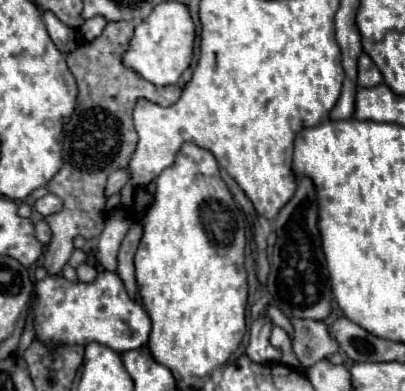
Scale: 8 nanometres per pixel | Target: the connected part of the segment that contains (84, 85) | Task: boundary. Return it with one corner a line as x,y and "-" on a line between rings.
127,21
107,23
103,33
95,41
81,41
77,51
67,55
69,71
75,75
79,95
75,113
65,127
63,137
63,167
49,181
49,191
63,199
63,211
45,217
53,231
53,239
47,245
43,267
47,275
63,275
63,267
73,253
73,239
85,231
103,231
105,223
105,183
107,177
121,167
127,167
135,147
133,107
135,101
147,97
149,101
169,107
181,97
179,85
157,87
145,81
139,73
123,65
123,55
129,49
133,37
133,25

